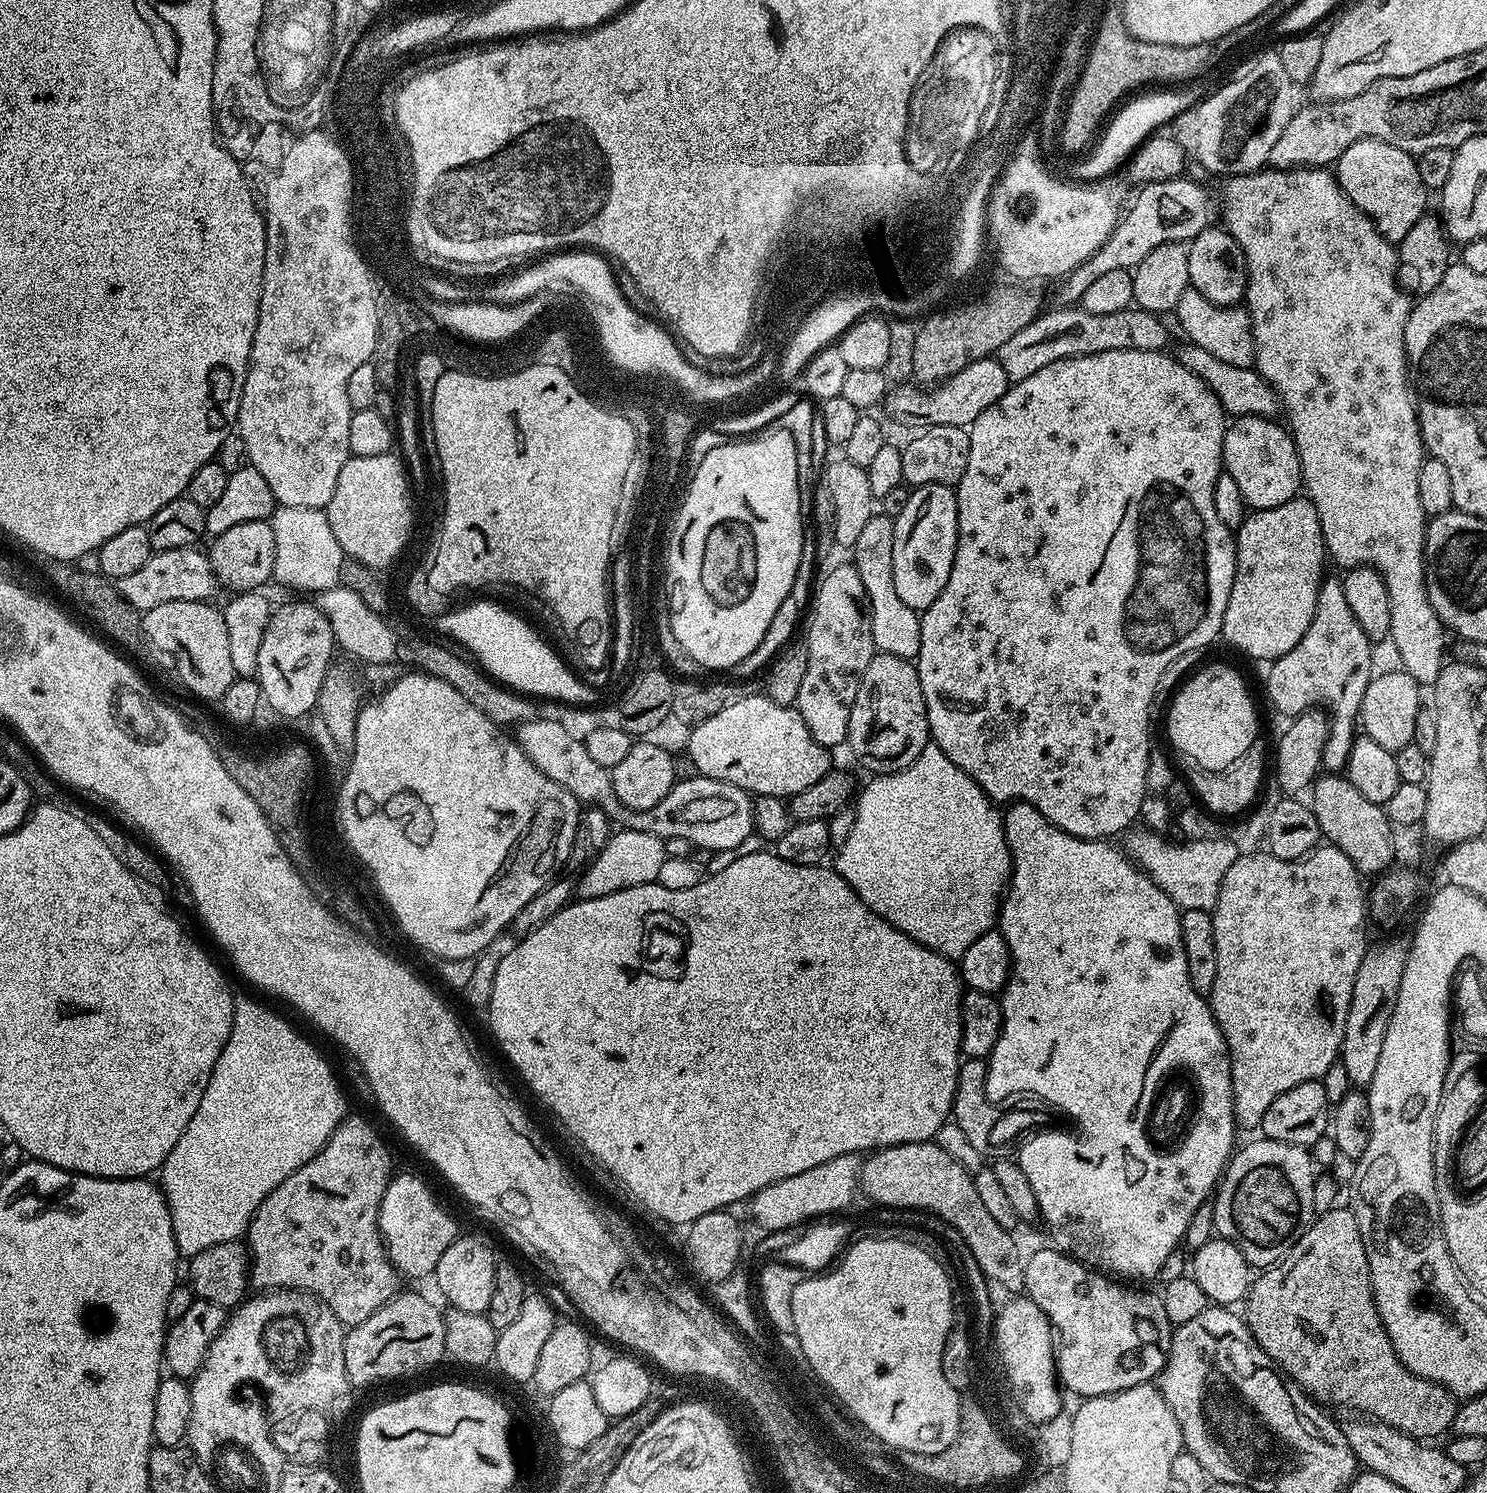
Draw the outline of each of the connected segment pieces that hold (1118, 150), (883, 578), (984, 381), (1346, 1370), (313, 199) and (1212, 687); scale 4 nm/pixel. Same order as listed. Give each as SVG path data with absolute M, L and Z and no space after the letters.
M1196 88L1186 89L1152 90L1149 91L1152 92L1150 94L1144 92L1140 94L1142 96L1133 97L1132 99L1134 100L1129 99L1109 119L1105 130L1093 147L1094 152L1088 158L1080 160L1071 166L1070 172L1073 175L1071 177L1078 182L1096 182L1107 177L1104 175L1110 173L1114 168L1119 165L1121 167L1148 137L1161 129L1159 128L1160 126L1168 123L1184 110L1188 109L1189 111L1200 102L1202 92L1199 92Z
M874 514L870 522L866 522L866 527L860 531L858 542L854 542L850 550L850 556L858 570L858 578L862 578L862 586L866 590L870 634L874 634L876 651L894 654L894 658L915 661L922 646L921 613L906 606L906 602L898 598L898 590L894 587L895 525L895 519L883 514Z
M989 358L976 360L970 366L958 370L949 380L941 380L939 384L925 390L920 386L896 386L886 397L886 409L896 420L905 420L916 426L933 424L949 424L959 428L968 428L994 402L998 402L1006 394L1010 381L1006 370L1002 370L999 359Z
M1334 1206L1328 1212L1319 1213L1313 1219L1312 1225L1306 1230L1306 1234L1302 1234L1302 1238L1298 1238L1298 1242L1285 1254L1284 1259L1263 1269L1253 1279L1246 1297L1246 1305L1248 1304L1246 1323L1249 1332L1252 1334L1252 1339L1279 1368L1283 1368L1284 1372L1291 1376L1295 1383L1300 1385L1301 1389L1313 1401L1321 1400L1324 1404L1341 1404L1344 1408L1353 1408L1356 1411L1353 1413L1363 1414L1365 1417L1380 1421L1381 1424L1389 1424L1391 1428L1402 1430L1407 1436L1432 1438L1428 1436L1440 1436L1444 1431L1447 1433L1451 1429L1456 1417L1457 1397L1444 1389L1441 1384L1435 1384L1426 1378L1415 1376L1414 1373L1406 1370L1406 1366L1402 1366L1402 1362L1398 1358L1398 1354L1382 1326L1382 1318L1378 1314L1376 1303L1372 1297L1370 1262L1366 1262L1366 1246L1362 1242L1362 1234L1358 1230L1356 1215L1352 1213L1351 1207L1340 1207Z
M270 123L263 124L257 129L257 133L253 137L253 149L248 155L245 155L242 160L242 167L244 176L248 183L252 186L253 193L260 194L264 192L264 200L262 196L262 211L264 213L264 225L266 226L266 258L264 259L264 269L262 270L262 298L258 306L258 326L254 330L254 342L250 350L250 358L248 359L248 373L244 379L242 386L242 398L240 399L240 409L236 415L235 427L238 429L238 436L240 432L240 440L244 443L244 452L248 455L247 463L258 470L258 474L262 474L262 478L266 478L266 482L270 486L270 494L274 494L277 505L280 506L306 506L307 508L322 508L327 509L330 498L334 498L334 486L338 486L338 474L342 470L342 466L348 461L350 455L350 418L353 414L353 408L350 406L350 398L346 394L346 382L350 382L350 374L358 366L369 363L377 355L376 351L376 318L375 308L373 308L371 284L368 281L368 273L364 271L364 265L360 263L360 257L357 256L355 248L352 246L352 240L349 240L348 233L348 199L349 194L349 173L348 164L344 156L340 155L339 148L336 145L340 142L339 139L328 137L324 130L306 130L295 133L291 128L287 128L282 124Z
M1208 664L1200 668L1180 689L1168 708L1168 740L1195 767L1221 772L1230 767L1250 746L1257 743L1260 720L1248 684L1236 668L1228 664Z

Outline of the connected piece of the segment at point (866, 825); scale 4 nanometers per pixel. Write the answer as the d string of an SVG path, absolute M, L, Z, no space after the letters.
M931 742L924 747L922 754L918 754L918 758L914 758L914 762L910 762L910 766L906 766L902 771L876 774L871 779L872 781L865 788L863 785L859 789L855 797L854 830L850 830L850 838L846 838L846 842L842 845L844 881L856 891L858 898L862 898L862 902L866 902L866 906L870 906L870 910L874 910L883 920L902 930L902 934L914 938L914 942L918 942L923 948L929 948L949 958L959 958L966 950L966 946L970 946L970 942L975 942L977 938L982 938L982 934L993 931L997 927L1000 905L1012 879L1012 855L1004 837L1001 809L988 799L987 794L978 786L978 782L970 778L970 774L954 766L954 762L950 762L950 758L942 754L938 745Z

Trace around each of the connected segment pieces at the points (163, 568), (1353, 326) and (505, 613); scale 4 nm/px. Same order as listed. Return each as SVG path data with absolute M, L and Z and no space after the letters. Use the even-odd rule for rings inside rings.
M179 547L178 550L164 550L152 554L137 573L128 574L115 581L118 592L139 613L148 612L163 602L207 601L218 589L218 581L212 564L199 547ZM201 551L201 552L200 552Z
M1265 166L1259 172L1229 176L1223 184L1222 224L1234 238L1234 242L1238 242L1248 267L1248 285L1244 291L1243 303L1246 305L1254 334L1254 346L1256 347L1254 368L1279 396L1283 415L1288 415L1286 424L1298 450L1302 488L1318 510L1318 522L1322 526L1322 538L1327 555L1331 563L1333 560L1340 570L1361 566L1372 568L1386 582L1386 590L1390 594L1391 638L1401 654L1402 669L1408 672L1410 678L1414 678L1417 684L1431 686L1446 663L1446 644L1444 648L1446 626L1438 618L1434 606L1430 606L1430 598L1426 594L1426 582L1424 581L1424 539L1428 533L1428 526L1422 510L1422 501L1418 498L1418 470L1422 470L1422 462L1426 459L1426 449L1420 433L1420 422L1416 415L1414 393L1408 379L1408 355L1404 341L1406 322L1412 313L1413 301L1396 281L1397 249L1393 241L1387 240L1377 230L1372 219L1350 202L1350 198L1340 188L1340 183L1336 181L1335 175L1327 167Z
M497 601L493 606L476 604L460 612L450 609L438 616L435 624L439 632L453 643L464 640L468 644L466 652L475 660L480 670L492 680L517 693L540 698L538 630L504 607L503 603Z

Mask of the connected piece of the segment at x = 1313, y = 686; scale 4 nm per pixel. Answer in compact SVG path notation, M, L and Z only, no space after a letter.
M1325 579L1320 586L1318 606L1310 630L1302 634L1302 642L1277 660L1271 661L1268 672L1268 700L1287 718L1301 712L1323 710L1330 717L1328 737L1322 764L1336 774L1347 765L1350 748L1358 735L1358 717L1366 686L1372 681L1371 650L1373 641L1362 634L1358 618L1346 602L1346 590L1339 579Z

